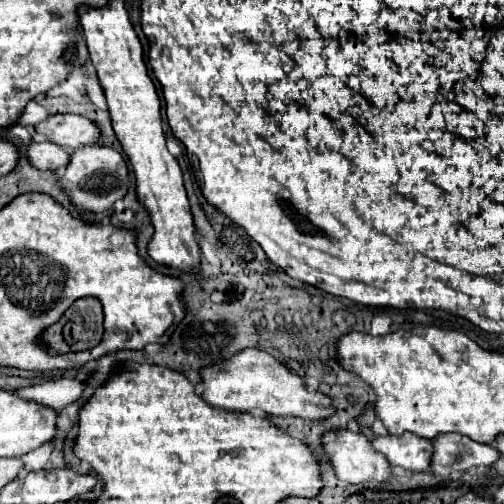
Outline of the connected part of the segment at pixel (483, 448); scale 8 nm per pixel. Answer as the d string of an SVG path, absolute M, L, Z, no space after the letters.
M446 433L432 441L434 453L430 469L434 475L450 477L468 471L478 465L492 465L500 453L492 445L478 445L478 441L470 441L470 437Z

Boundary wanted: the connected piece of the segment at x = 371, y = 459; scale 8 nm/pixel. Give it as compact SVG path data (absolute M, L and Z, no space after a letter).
M332 429L322 435L322 449L330 457L330 465L336 471L336 477L344 483L370 483L386 481L390 477L390 465L382 453L376 453L370 445L370 439L362 433L350 429Z

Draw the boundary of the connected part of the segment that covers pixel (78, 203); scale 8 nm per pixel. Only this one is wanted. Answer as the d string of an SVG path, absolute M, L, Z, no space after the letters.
M86 145L70 153L70 163L62 175L62 189L70 203L78 211L102 213L108 211L114 201L122 199L128 191L128 167L118 151L104 145Z

